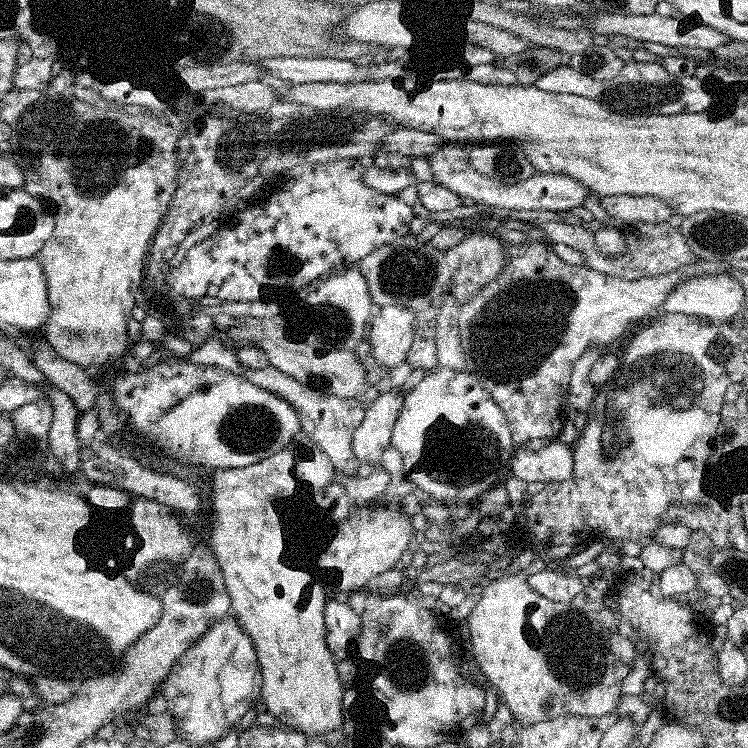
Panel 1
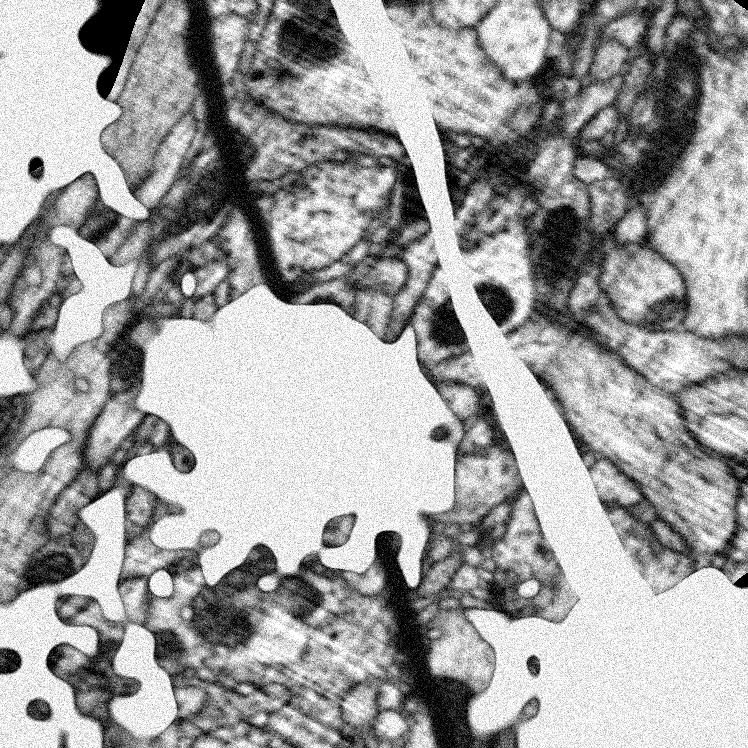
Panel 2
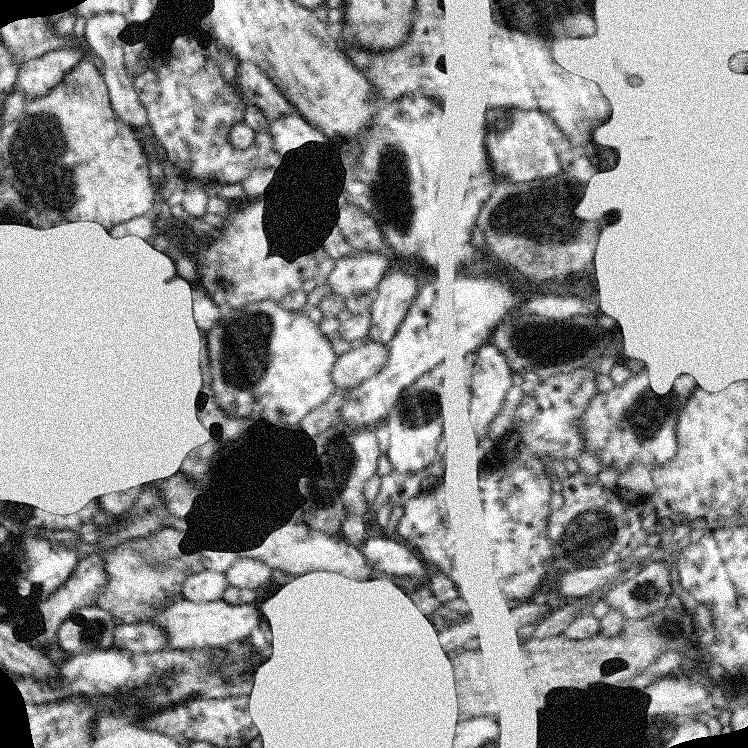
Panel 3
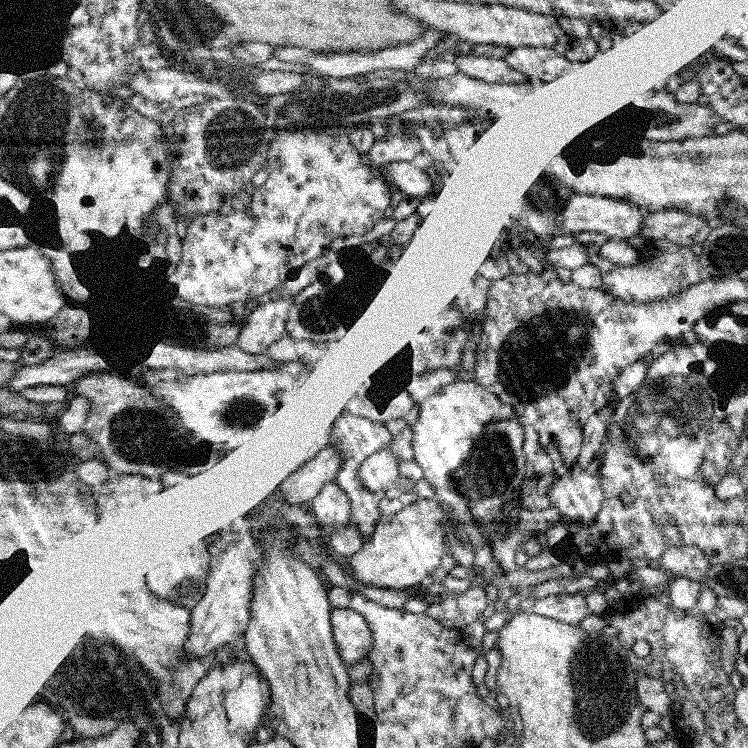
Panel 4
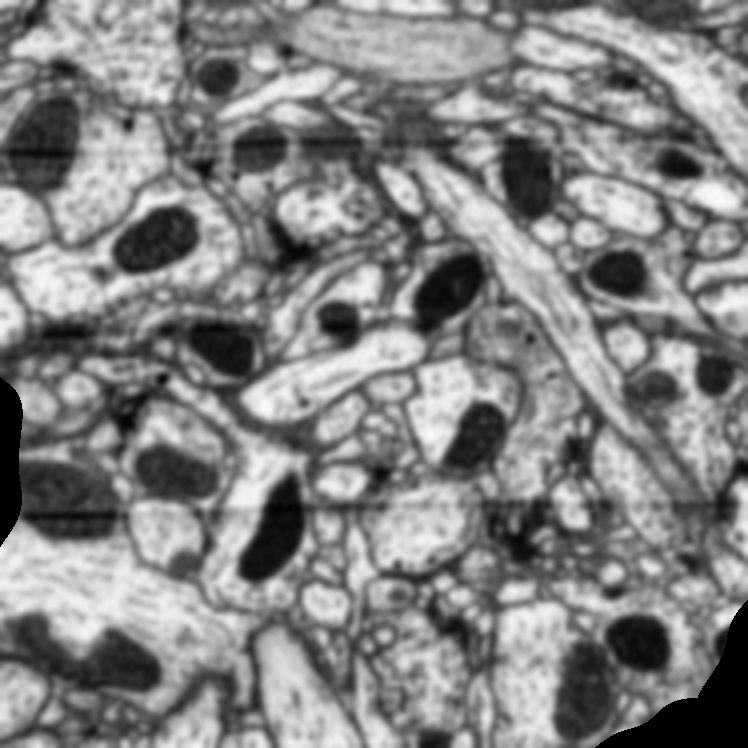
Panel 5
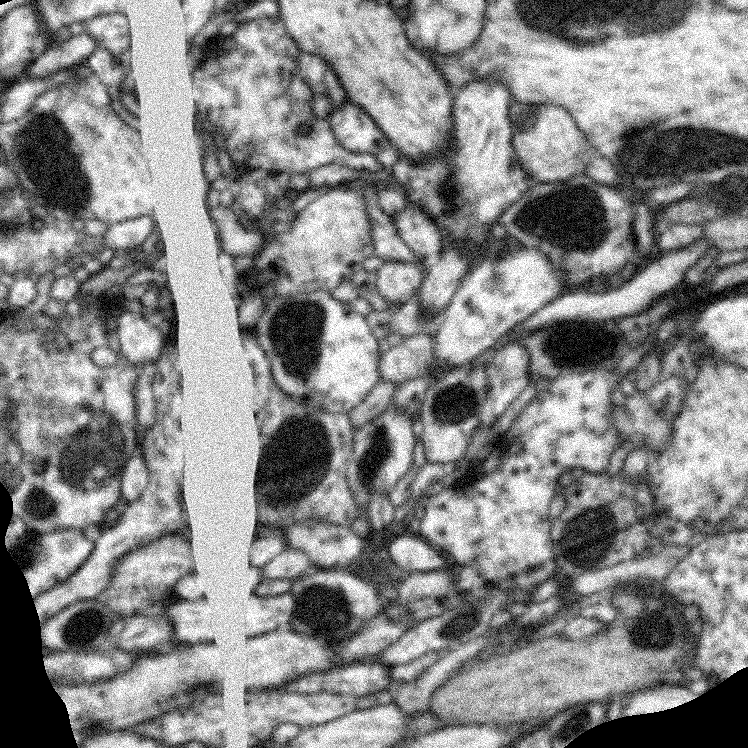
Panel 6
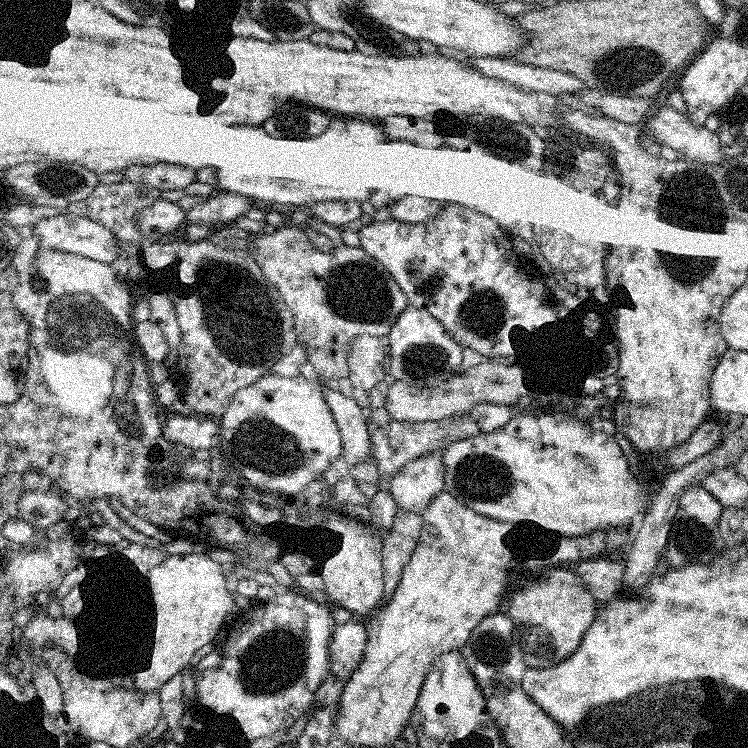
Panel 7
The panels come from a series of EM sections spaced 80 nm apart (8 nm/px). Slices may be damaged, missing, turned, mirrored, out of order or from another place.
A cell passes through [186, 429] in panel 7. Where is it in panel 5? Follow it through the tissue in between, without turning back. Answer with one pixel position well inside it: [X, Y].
[573, 510]

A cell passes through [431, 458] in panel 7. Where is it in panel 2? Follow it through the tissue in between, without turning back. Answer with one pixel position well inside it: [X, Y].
[456, 404]

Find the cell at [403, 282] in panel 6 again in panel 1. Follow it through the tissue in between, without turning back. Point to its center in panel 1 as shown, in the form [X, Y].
[375, 436]

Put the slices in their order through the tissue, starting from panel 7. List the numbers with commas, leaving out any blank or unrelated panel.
7, 1, 2, 4, 6, 3, 5

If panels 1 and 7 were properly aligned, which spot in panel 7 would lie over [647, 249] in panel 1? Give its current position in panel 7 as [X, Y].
[131, 209]

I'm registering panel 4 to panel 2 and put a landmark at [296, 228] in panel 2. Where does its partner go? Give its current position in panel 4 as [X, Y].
[261, 245]

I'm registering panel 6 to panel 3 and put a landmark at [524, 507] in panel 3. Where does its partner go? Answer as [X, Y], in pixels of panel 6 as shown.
[521, 509]

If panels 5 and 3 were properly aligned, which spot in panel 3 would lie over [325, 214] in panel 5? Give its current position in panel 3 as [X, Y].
[495, 503]

